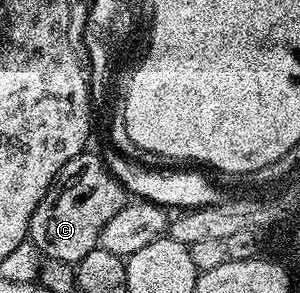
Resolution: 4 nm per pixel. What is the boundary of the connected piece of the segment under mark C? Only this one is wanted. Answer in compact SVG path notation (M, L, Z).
M85 152L74 156L53 180L51 188L42 196L30 220L28 238L45 259L65 264L75 264L86 252L100 245L102 228L130 200L122 183L108 170L99 153Z

